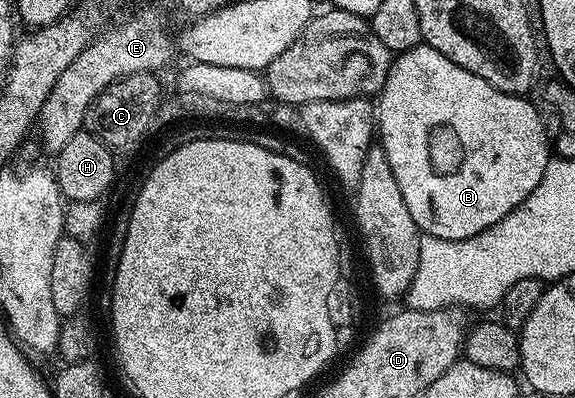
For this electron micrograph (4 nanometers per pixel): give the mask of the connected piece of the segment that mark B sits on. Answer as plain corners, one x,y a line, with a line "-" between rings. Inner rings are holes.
426,43
405,50
392,60
387,82
377,95
377,141
385,151
385,159
389,159
393,179
397,179
397,187
401,187
401,199
405,199
405,207
409,207
409,215
413,215
413,223
417,223
420,234
450,241
476,237
481,231
501,223
501,219
505,219
505,215
513,212
533,191
533,187
541,183
541,175
545,175
545,167
553,157
547,129
541,123
534,105
526,96
502,93
497,87
481,79
481,75
453,63
453,59
441,55
441,51
429,47

